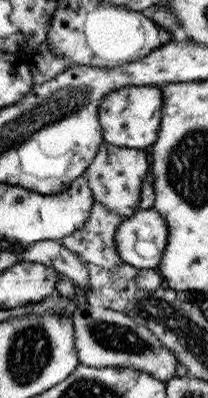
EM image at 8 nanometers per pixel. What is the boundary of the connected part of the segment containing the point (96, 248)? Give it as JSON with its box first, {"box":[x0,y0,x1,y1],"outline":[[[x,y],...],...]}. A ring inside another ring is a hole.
{"box":[58,200,123,270],"outline":[[[94,200],[84,225],[58,242],[83,262],[115,270],[123,265],[117,256],[113,240],[116,226],[121,220],[117,213],[109,212],[99,201]]]}

